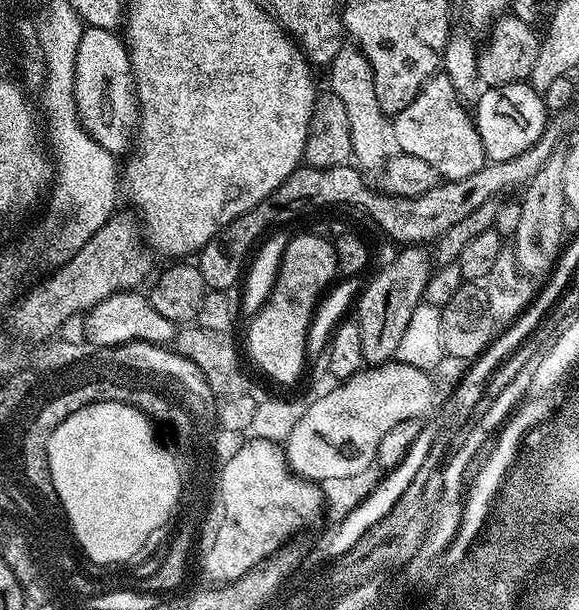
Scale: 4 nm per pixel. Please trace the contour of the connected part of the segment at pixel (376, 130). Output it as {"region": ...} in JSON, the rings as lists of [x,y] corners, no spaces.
{"region":[[[344,45],[340,53],[336,53],[336,57],[328,64],[328,71],[329,90],[336,97],[340,97],[344,110],[348,113],[348,133],[354,150],[353,162],[363,172],[377,172],[386,164],[388,158],[388,117],[380,109],[380,101],[376,101],[376,81],[372,67],[357,46]]]}

